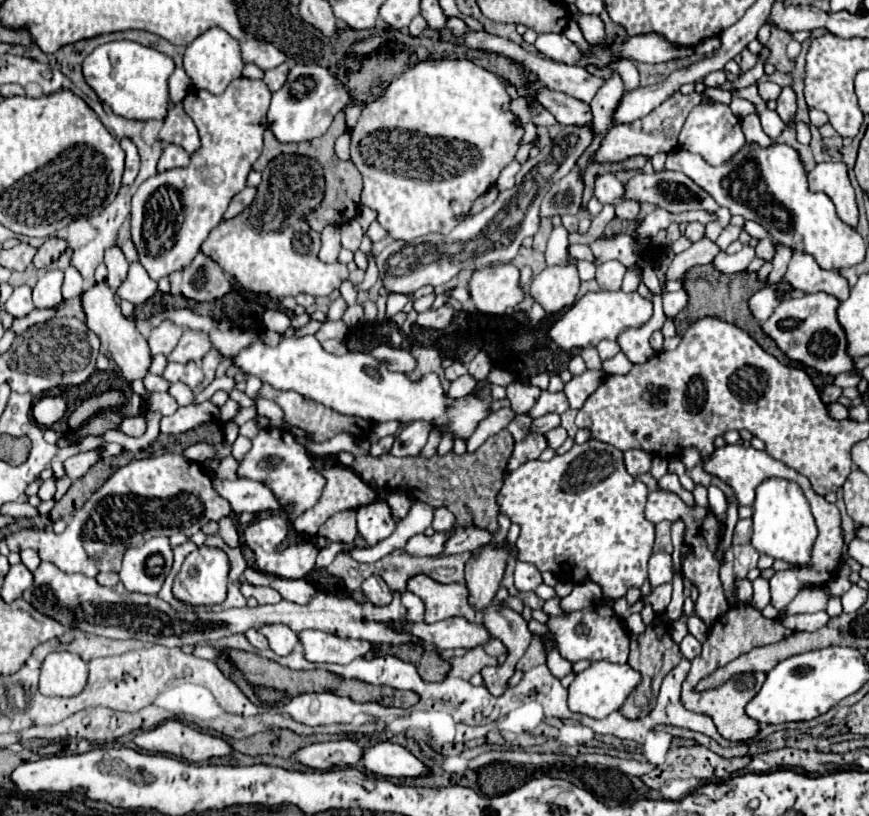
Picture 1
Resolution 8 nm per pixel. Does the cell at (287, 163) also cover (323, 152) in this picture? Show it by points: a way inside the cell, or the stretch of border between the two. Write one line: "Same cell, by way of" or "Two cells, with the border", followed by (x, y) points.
Two cells, with the border (261, 173), (276, 156), (282, 154), (299, 154), (315, 158), (323, 168), (325, 178), (324, 195), (318, 209), (308, 214)

